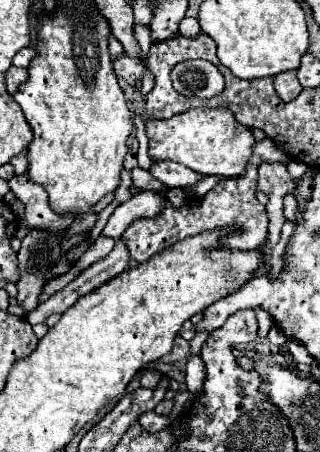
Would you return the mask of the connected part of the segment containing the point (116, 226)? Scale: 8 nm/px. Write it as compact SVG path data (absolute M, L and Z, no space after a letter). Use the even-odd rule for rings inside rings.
M142 192L132 196L130 200L122 202L110 216L108 224L102 230L102 236L110 236L118 240L124 230L136 220L136 218L152 218L156 212L160 212L160 206L164 206L164 196L154 192Z

